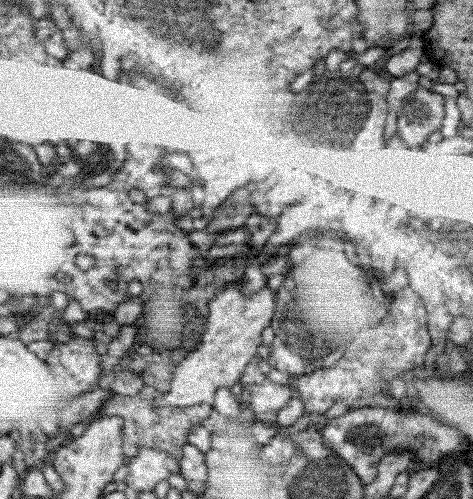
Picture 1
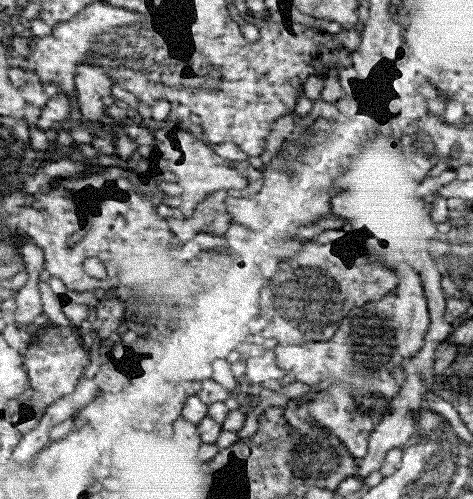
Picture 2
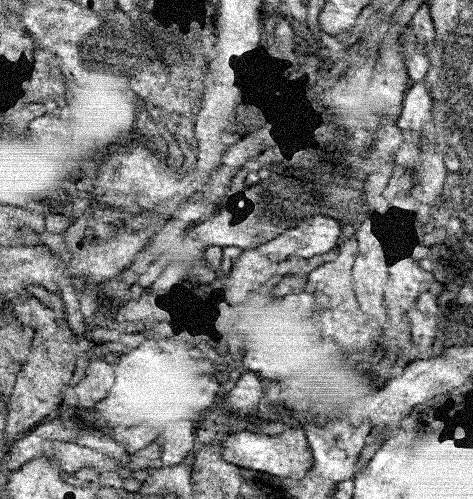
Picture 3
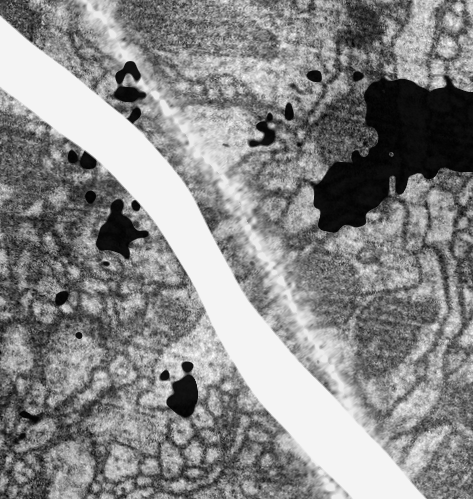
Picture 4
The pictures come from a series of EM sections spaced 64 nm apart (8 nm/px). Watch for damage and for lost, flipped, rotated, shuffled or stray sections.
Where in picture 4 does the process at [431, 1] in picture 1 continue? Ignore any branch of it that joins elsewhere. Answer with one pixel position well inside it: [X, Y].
[454, 20]

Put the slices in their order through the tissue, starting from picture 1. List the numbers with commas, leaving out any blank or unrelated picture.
1, 2, 4, 3

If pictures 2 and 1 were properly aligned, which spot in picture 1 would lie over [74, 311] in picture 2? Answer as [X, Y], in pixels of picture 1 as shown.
[91, 322]

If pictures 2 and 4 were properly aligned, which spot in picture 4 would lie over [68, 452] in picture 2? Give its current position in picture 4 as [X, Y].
[72, 443]

